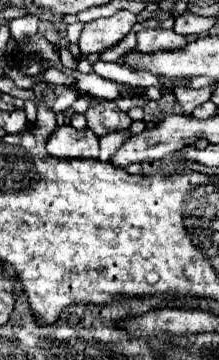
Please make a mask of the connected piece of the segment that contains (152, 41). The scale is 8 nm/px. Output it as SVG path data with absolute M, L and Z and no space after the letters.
M140 30L136 36L142 52L154 52L158 48L182 48L186 44L186 38L174 30Z

